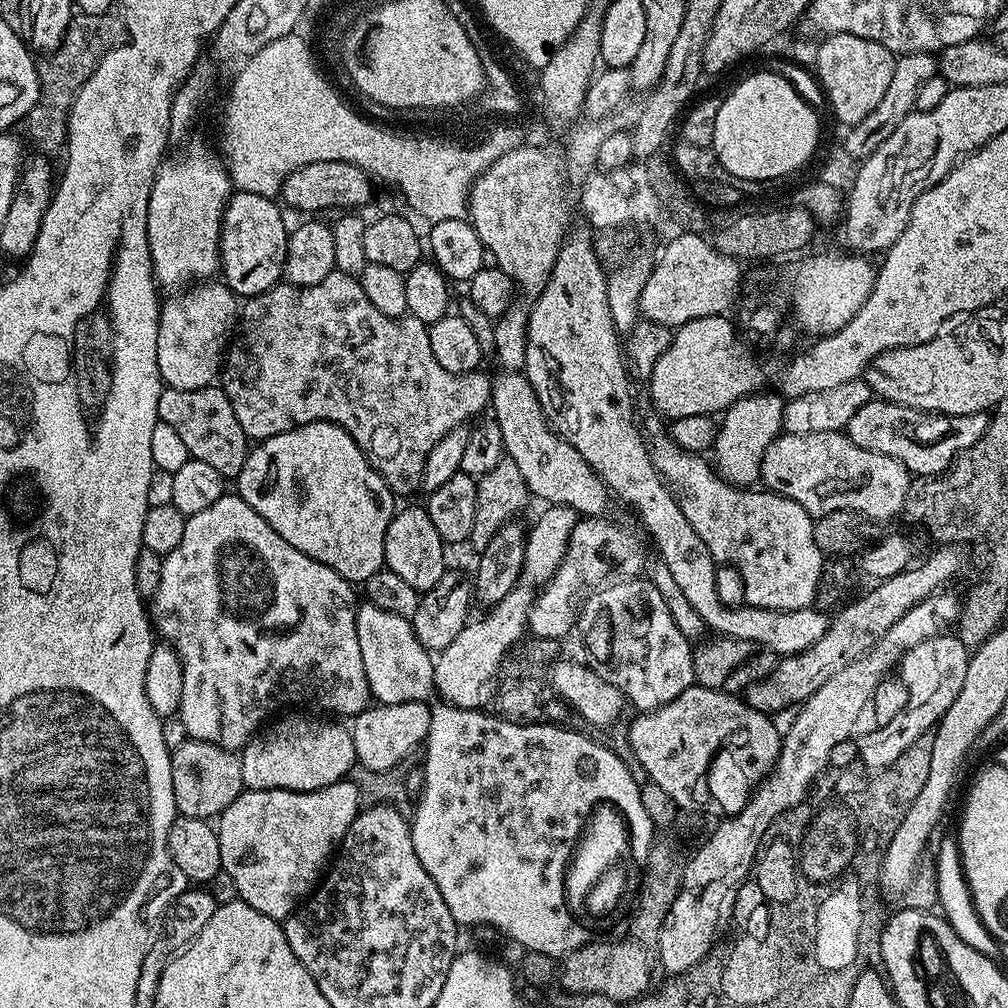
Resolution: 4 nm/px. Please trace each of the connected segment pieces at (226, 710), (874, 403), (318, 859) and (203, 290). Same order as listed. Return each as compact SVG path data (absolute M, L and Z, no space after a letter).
M226 494L218 498L214 506L206 506L206 510L187 517L182 542L174 550L163 553L163 558L162 578L158 582L158 590L150 597L150 623L155 635L161 641L174 642L176 652L180 655L182 702L178 717L191 739L217 744L227 752L236 752L257 735L258 729L269 719L267 716L279 704L300 704L303 700L312 700L316 696L318 707L325 708L328 712L337 712L340 716L348 716L347 718L354 718L369 707L366 666L362 666L362 650L358 646L356 629L358 599L356 600L355 594L352 593L353 585L343 580L334 570L330 570L330 566L310 558L302 550L294 550L294 546L282 539L239 494Z
M873 398L850 418L846 434L854 442L854 446L863 450L874 451L878 454L886 454L890 458L898 458L902 466L908 468L909 473L920 478L936 478L952 467L952 461L962 450L974 446L978 442L982 431L981 417L975 416L947 416L941 412L920 412L917 408L907 408L901 404L892 404L889 400Z
M348 778L319 788L317 792L291 792L281 788L245 790L218 817L218 842L222 850L220 867L223 872L230 874L230 878L234 878L239 899L254 906L254 910L262 910L262 914L283 922L290 913L296 911L298 902L311 896L319 885L322 869L333 859L350 822L354 822L361 808L360 792Z
M196 282L187 290L169 296L172 297L169 300L167 297L163 301L160 309L160 321L158 322L158 370L160 371L160 379L164 381L167 387L178 390L207 388L221 375L222 357L229 347L230 333L238 320L238 297L223 282Z

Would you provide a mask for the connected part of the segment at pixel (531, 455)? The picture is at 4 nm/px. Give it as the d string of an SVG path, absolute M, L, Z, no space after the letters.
M501 371L492 382L490 406L493 419L502 431L505 455L518 465L529 493L552 506L574 509L579 515L596 518L603 515L610 494L603 480L589 466L574 446L553 431L541 410L533 387L523 373Z

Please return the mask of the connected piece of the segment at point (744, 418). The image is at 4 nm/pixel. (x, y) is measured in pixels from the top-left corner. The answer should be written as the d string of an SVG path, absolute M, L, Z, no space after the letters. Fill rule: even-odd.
M768 391L744 396L723 413L724 425L719 425L714 453L716 452L715 467L727 483L737 486L755 485L752 483L760 480L760 463L770 442L774 442L781 435L785 401L775 391Z

